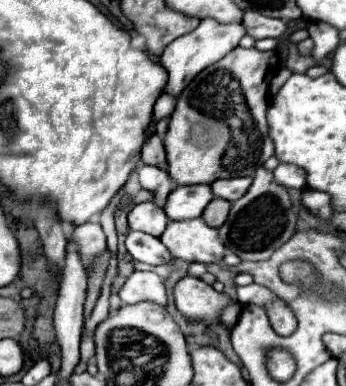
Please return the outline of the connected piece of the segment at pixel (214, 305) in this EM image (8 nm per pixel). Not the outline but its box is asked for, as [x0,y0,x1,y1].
[174,276,230,324]

